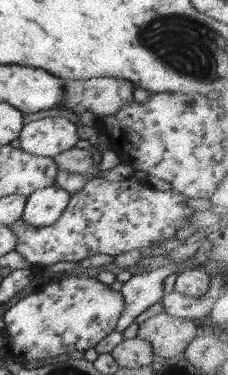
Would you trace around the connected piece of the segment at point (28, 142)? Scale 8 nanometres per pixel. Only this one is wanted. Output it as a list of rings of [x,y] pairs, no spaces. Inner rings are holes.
[[[46,117],[24,124],[17,140],[20,143],[20,148],[25,152],[53,158],[64,150],[74,148],[74,145],[78,143],[79,135],[75,125],[70,120],[62,117]]]

